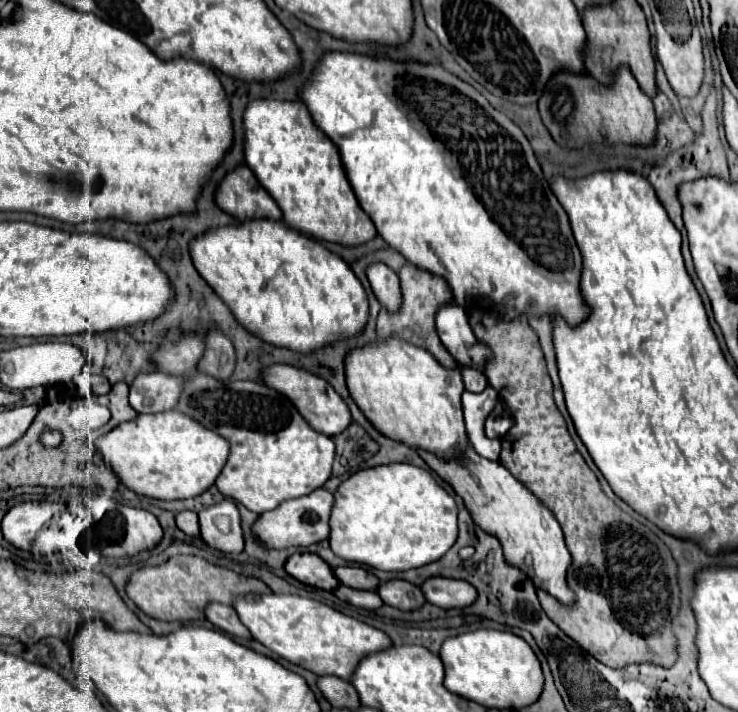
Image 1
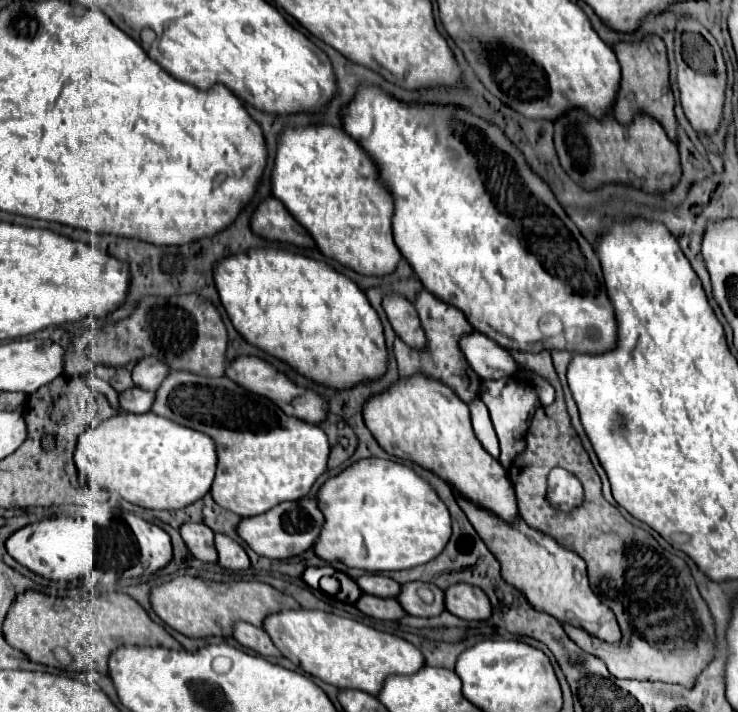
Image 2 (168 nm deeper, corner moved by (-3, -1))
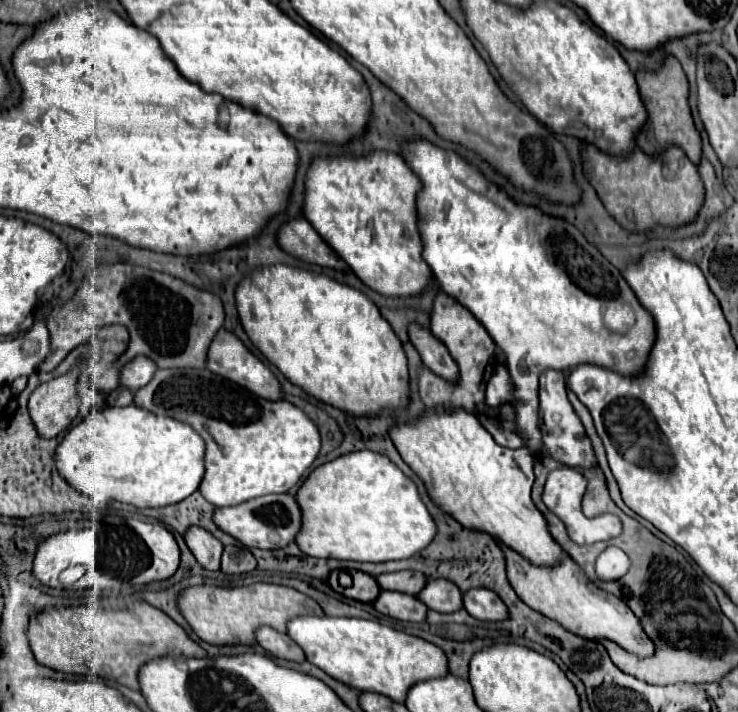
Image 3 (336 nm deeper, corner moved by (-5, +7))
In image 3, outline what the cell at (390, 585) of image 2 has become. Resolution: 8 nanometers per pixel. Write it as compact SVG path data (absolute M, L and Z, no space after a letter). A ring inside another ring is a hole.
M413 570L379 574L375 580L379 582L381 590L397 590L397 592L411 594L411 596L415 596L425 586L425 576L421 572L413 572Z

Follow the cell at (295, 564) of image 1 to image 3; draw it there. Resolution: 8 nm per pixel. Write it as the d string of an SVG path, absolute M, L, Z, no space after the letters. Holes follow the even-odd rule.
M351 570L351 578L353 578L351 590L345 590L345 588L341 588L341 586L337 584L335 572L329 576L329 584L331 584L331 588L337 590L339 594L343 594L343 596L347 596L347 598L351 598L351 600L359 600L359 602L373 602L373 600L379 596L381 588L377 586L377 582L375 582L373 576L369 576L369 574L365 574L365 572L359 572L359 570Z

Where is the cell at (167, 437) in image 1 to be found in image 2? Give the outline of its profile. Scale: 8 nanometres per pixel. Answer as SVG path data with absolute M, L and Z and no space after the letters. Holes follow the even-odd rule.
M93 372L88 373L87 381L94 391L104 394L110 405L118 411L113 418L101 422L95 430L87 428L77 440L73 464L83 474L87 484L119 494L123 500L149 510L179 510L209 492L215 476L217 452L207 434L175 424L153 412L123 412L118 393L108 382L97 378Z

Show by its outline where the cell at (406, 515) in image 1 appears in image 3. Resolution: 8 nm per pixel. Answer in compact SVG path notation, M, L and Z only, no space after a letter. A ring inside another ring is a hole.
M371 450L351 452L315 468L299 488L297 498L299 506L303 506L303 530L295 542L305 554L315 558L339 558L357 562L405 560L427 548L437 534L437 524L423 504L415 482L405 476L387 456Z

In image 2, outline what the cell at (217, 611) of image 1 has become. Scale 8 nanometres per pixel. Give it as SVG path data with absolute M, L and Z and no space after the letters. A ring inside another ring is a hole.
M237 622L233 628L233 636L241 646L245 646L261 656L275 656L275 658L281 656L281 652L277 650L277 646L271 642L269 634L263 628L257 628L257 626L251 626L245 622Z

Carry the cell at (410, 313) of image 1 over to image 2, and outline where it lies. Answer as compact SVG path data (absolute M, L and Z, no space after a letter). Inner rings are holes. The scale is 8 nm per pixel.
M421 290L417 294L415 308L417 308L417 314L421 318L421 324L425 328L425 334L427 334L429 344L427 344L427 350L425 352L417 352L413 348L409 348L401 338L397 338L395 340L395 358L397 358L399 374L403 378L411 378L413 374L421 372L427 378L441 380L441 384L449 386L463 402L477 400L479 398L481 378L475 372L471 372L471 366L469 366L465 354L461 352L461 346L459 346L459 340L463 338L463 334L473 334L473 326L467 322L467 318L463 316L461 310L457 310L455 306L445 304L443 300L437 300L427 290Z

